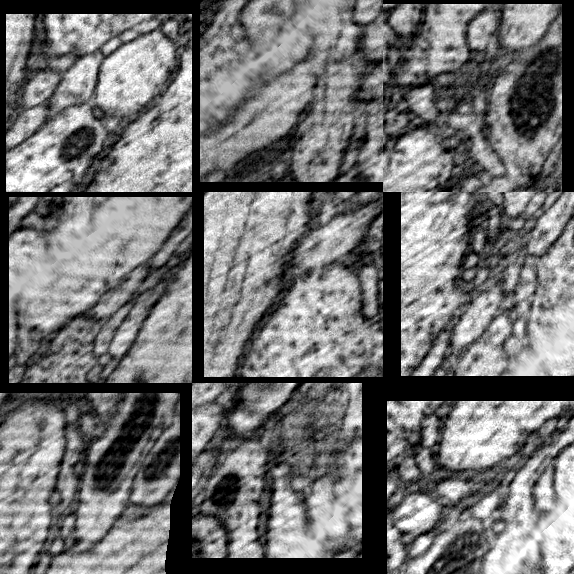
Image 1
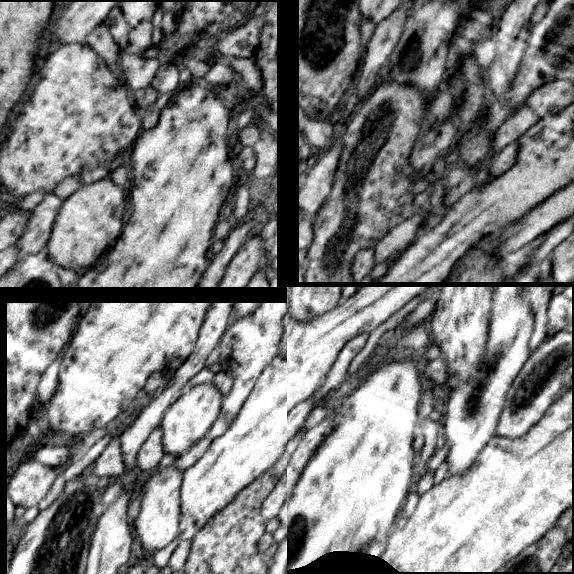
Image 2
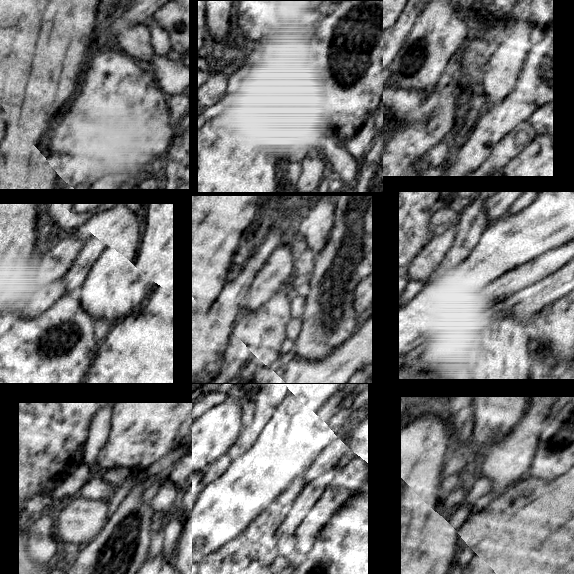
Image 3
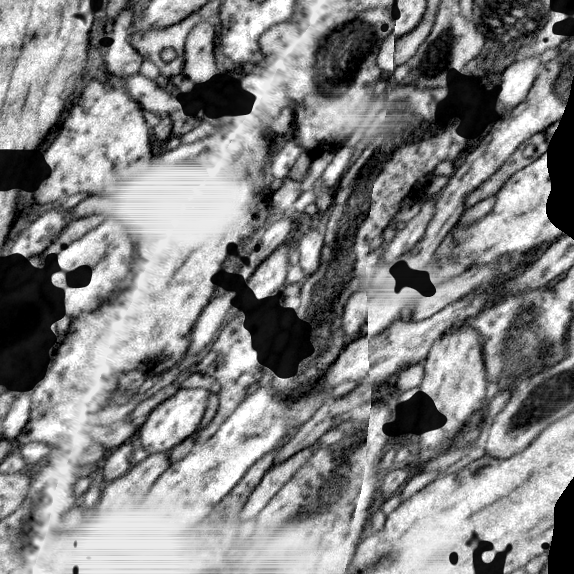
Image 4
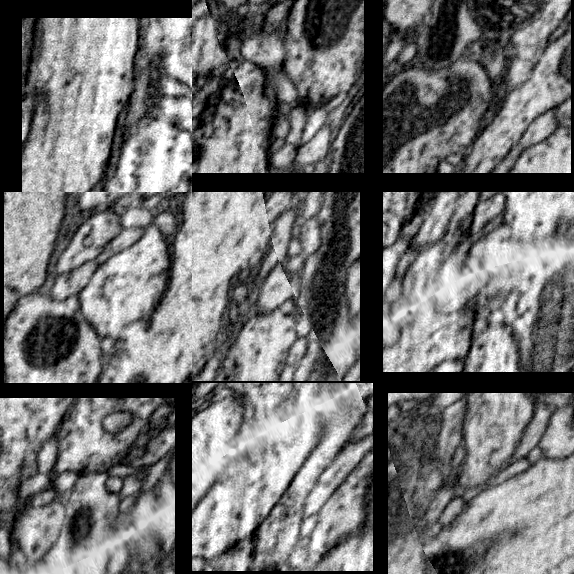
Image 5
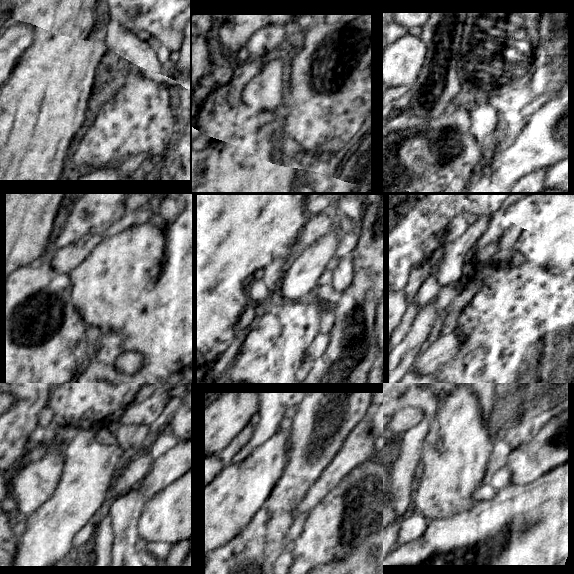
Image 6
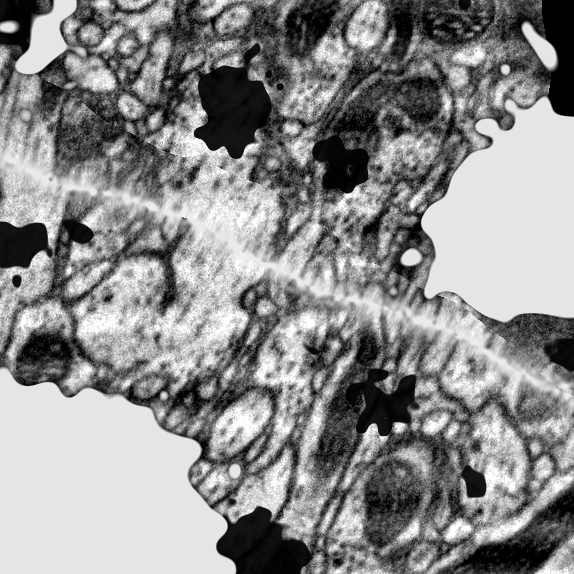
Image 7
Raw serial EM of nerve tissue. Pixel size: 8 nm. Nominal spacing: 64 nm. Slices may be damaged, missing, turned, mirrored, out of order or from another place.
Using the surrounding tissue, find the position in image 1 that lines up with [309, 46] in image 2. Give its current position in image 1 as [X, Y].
[519, 105]

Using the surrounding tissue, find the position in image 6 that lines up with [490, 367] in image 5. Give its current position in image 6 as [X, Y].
[459, 412]

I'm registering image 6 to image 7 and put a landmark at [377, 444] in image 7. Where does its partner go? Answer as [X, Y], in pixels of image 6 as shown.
[361, 453]

